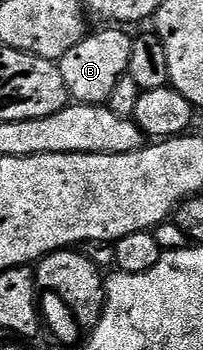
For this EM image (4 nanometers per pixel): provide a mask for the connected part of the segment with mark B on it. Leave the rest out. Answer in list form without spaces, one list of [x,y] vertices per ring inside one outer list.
[[[100,27],[97,31],[89,32],[58,62],[62,71],[62,83],[66,83],[68,96],[73,102],[82,105],[102,105],[107,103],[114,87],[118,87],[118,79],[126,76],[130,63],[130,51],[133,38],[127,37],[125,30],[120,27]]]

